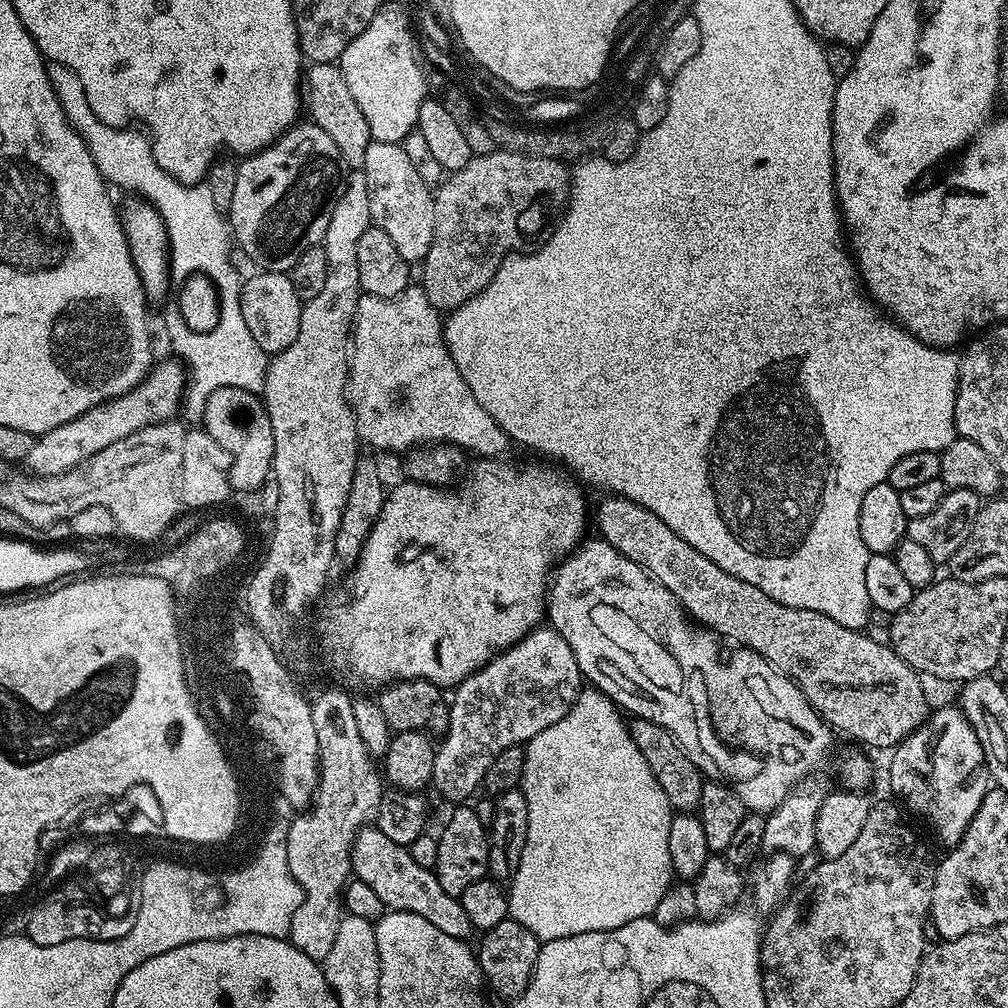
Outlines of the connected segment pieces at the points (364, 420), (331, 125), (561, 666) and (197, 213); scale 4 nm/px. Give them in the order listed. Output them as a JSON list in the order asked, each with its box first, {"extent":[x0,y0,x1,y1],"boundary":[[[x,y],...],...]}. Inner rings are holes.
[{"extent":[348,286,510,458],"boundary":[[[410,286],[402,290],[397,296],[382,298],[381,296],[361,295],[356,307],[356,317],[352,320],[352,334],[350,337],[350,355],[348,357],[348,404],[352,407],[352,414],[356,419],[356,435],[361,445],[369,444],[372,448],[377,448],[380,452],[397,452],[403,454],[410,448],[415,448],[422,444],[457,444],[463,448],[465,453],[476,458],[500,458],[505,455],[504,451],[510,447],[508,435],[490,418],[486,410],[478,403],[478,398],[470,391],[470,386],[466,386],[466,378],[458,374],[458,366],[454,366],[454,358],[450,358],[450,350],[444,345],[444,326],[441,313],[426,298],[423,287]]]},{"extent":[302,63,373,170],"boundary":[[[309,63],[302,76],[306,85],[306,112],[309,112],[311,123],[318,125],[338,146],[338,154],[342,154],[345,165],[356,170],[366,158],[366,146],[373,142],[370,126],[366,117],[354,102],[354,94],[350,94],[350,86],[346,86],[346,78],[336,64]]]},{"extent":[431,626,582,802],"boundary":[[[541,626],[528,632],[512,648],[499,652],[486,666],[482,666],[474,674],[467,676],[462,683],[455,685],[453,696],[448,706],[448,729],[442,733],[436,753],[434,754],[434,774],[431,787],[437,788],[442,795],[452,802],[464,802],[475,788],[479,789],[484,782],[486,770],[490,770],[490,762],[502,754],[502,750],[510,750],[527,745],[546,726],[554,726],[576,704],[582,691],[582,677],[578,670],[578,662],[574,662],[574,650],[551,626]]]},{"extent":[135,166,269,423],"boundary":[[[160,166],[156,168],[156,176],[152,176],[152,172],[148,172],[144,180],[136,176],[135,195],[154,205],[166,226],[171,279],[183,282],[200,273],[208,276],[219,289],[220,321],[209,333],[195,333],[190,330],[176,306],[170,306],[164,312],[164,328],[168,331],[168,340],[172,343],[173,350],[177,352],[173,353],[187,368],[182,414],[183,417],[186,416],[187,423],[199,423],[204,416],[206,400],[214,390],[241,388],[247,392],[259,393],[264,386],[269,357],[262,350],[262,346],[254,342],[254,334],[250,334],[246,318],[242,318],[242,275],[240,276],[235,262],[232,261],[230,226],[218,206],[214,206],[214,198],[207,183],[183,184],[166,174],[166,170],[162,170]],[[144,184],[152,184],[152,188],[144,188]]]}]

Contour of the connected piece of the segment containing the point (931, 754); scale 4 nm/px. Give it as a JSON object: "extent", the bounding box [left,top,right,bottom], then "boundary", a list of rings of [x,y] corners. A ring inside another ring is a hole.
{"extent":[888,706,990,846],"boundary":[[[956,706],[937,712],[935,709],[905,743],[891,749],[890,756],[888,784],[896,791],[895,799],[908,800],[942,843],[955,846],[966,834],[974,814],[978,814],[978,806],[982,806],[990,787],[982,742],[978,742],[978,734],[974,734],[964,713]]]}

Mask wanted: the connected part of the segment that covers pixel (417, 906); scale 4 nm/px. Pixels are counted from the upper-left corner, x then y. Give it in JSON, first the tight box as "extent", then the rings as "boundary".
{"extent":[352,826,474,941],"boundary":[[[375,826],[364,828],[352,843],[352,871],[355,879],[366,882],[366,886],[382,898],[385,909],[418,914],[418,918],[426,918],[430,926],[442,930],[442,934],[450,934],[450,938],[467,941],[468,935],[473,935],[474,929],[470,918],[466,918],[466,910],[462,910],[457,897],[442,890],[442,882],[438,882],[435,871],[429,865],[414,862],[405,845],[390,842],[390,838]]]}

